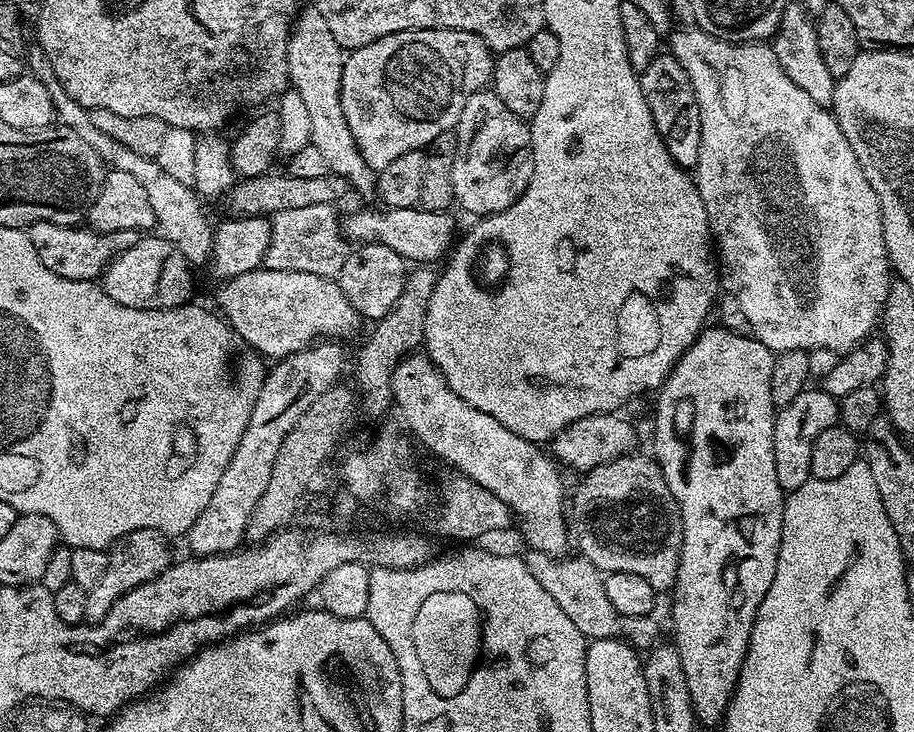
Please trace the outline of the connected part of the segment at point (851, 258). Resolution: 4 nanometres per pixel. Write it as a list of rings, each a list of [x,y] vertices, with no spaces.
[[[695,26],[685,27],[682,31],[685,32],[676,30],[671,33],[670,52],[678,62],[682,62],[682,70],[690,74],[690,82],[698,98],[702,130],[694,179],[702,206],[706,206],[706,218],[712,231],[714,252],[718,257],[718,280],[723,291],[738,298],[738,306],[742,306],[746,322],[750,322],[752,327],[751,335],[774,354],[808,352],[813,348],[825,348],[841,354],[852,351],[875,333],[872,331],[877,331],[888,291],[894,283],[894,272],[890,267],[882,230],[878,194],[874,194],[870,182],[866,182],[866,174],[862,174],[862,166],[858,158],[854,158],[854,150],[850,150],[850,142],[846,142],[846,134],[842,134],[835,116],[825,105],[814,102],[814,98],[810,98],[796,83],[786,78],[786,70],[778,66],[778,58],[771,46],[764,42],[731,44]]]

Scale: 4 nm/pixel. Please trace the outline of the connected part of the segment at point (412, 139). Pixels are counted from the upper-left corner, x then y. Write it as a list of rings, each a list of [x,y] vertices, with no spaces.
[[[402,30],[347,53],[340,97],[354,142],[372,169],[386,167],[407,152],[427,149],[438,134],[453,131],[468,96],[487,89],[492,79],[494,53],[488,43],[466,30]]]

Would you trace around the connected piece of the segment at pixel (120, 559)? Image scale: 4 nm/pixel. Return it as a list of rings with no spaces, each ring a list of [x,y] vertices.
[[[149,528],[134,530],[116,541],[108,552],[108,565],[102,582],[98,582],[98,586],[88,589],[85,621],[95,622],[106,618],[106,614],[112,609],[114,602],[118,602],[118,598],[122,598],[122,594],[158,578],[158,574],[165,572],[174,560],[168,544],[170,544],[169,537],[165,536],[163,532]]]

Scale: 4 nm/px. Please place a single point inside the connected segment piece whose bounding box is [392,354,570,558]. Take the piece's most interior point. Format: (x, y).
(512, 467)

